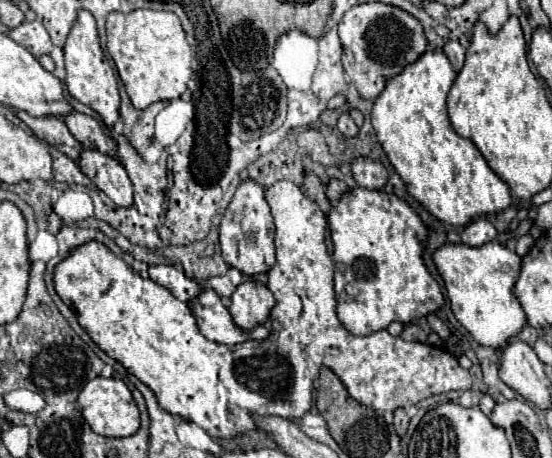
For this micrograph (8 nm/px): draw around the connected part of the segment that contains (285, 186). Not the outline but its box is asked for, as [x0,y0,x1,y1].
[54,180,472,440]

